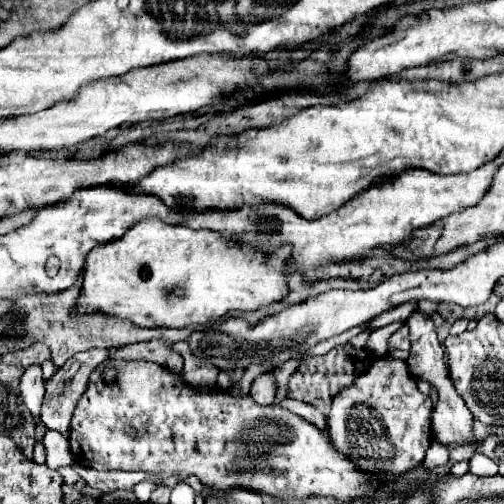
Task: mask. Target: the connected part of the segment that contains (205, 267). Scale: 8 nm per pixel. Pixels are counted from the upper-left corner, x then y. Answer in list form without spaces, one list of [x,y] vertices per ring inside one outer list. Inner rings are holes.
[[[144,218],[120,240],[96,246],[88,252],[82,274],[82,292],[74,308],[74,316],[106,314],[130,320],[140,328],[188,328],[202,326],[210,320],[220,320],[236,312],[252,312],[272,302],[280,302],[288,294],[286,276],[290,270],[286,260],[290,254],[290,246],[278,246],[272,252],[264,252],[240,240],[224,238],[212,230],[192,230],[188,226],[166,224],[160,218]]]

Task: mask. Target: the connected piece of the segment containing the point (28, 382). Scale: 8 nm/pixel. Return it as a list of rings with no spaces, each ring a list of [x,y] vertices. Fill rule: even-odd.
[[[30,366],[26,374],[22,376],[20,382],[20,392],[24,398],[24,404],[32,412],[34,424],[40,422],[40,406],[44,400],[44,380],[42,380],[42,368],[40,366]]]

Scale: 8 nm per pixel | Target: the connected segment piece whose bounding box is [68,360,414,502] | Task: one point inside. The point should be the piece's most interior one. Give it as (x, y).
(150, 420)

